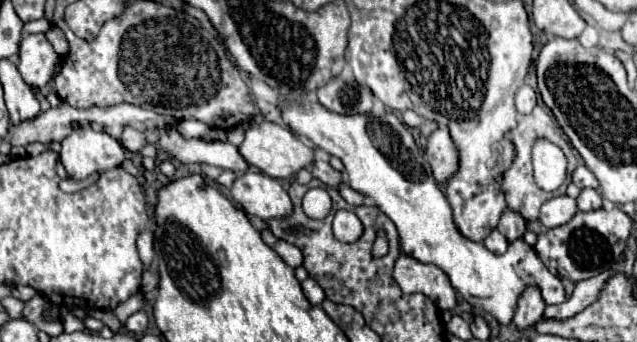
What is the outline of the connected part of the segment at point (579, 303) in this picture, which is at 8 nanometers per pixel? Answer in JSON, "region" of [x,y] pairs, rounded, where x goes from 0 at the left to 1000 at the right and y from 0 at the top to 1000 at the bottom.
{"region":[[[959,784],[959,789],[950,789],[950,795],[943,795],[943,801],[937,801],[937,807],[925,813],[925,819],[906,825],[900,860],[896,860],[884,889],[871,889],[871,895],[859,895],[859,901],[856,901],[852,930],[890,936],[890,930],[903,924],[906,912],[918,906],[925,889],[931,889],[931,883],[940,871],[943,848],[950,842],[950,825],[953,825],[956,813],[962,813],[965,795],[969,795],[969,789]]]}

